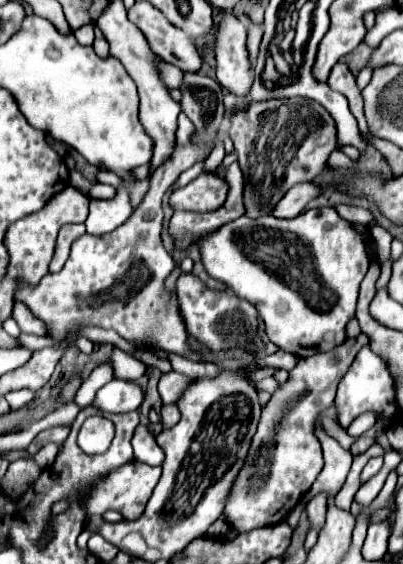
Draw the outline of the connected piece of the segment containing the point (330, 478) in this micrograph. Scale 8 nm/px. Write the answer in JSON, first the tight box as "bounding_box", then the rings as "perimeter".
{"bounding_box":[309,418,351,500],"perimeter":[[[317,418],[315,420],[315,436],[319,438],[321,446],[323,446],[323,456],[325,456],[325,466],[319,474],[319,480],[313,484],[311,492],[309,492],[309,500],[317,494],[317,492],[327,492],[327,496],[335,496],[345,478],[347,478],[347,472],[351,468],[351,454],[347,456],[347,450],[343,450],[331,436],[325,434],[323,426],[321,426],[321,420]]]}

